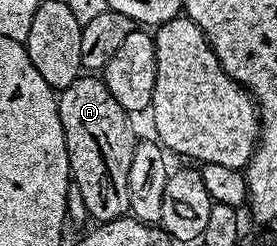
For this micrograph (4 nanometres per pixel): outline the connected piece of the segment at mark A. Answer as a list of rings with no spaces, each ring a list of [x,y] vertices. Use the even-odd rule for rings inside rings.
[[[81,76],[73,80],[73,84],[69,84],[58,95],[58,99],[61,128],[65,132],[65,144],[69,152],[71,181],[77,183],[90,217],[96,223],[124,217],[129,211],[129,163],[133,161],[133,148],[137,141],[135,130],[131,127],[132,115],[121,108],[117,100],[113,100],[113,92],[109,92],[99,76]]]

